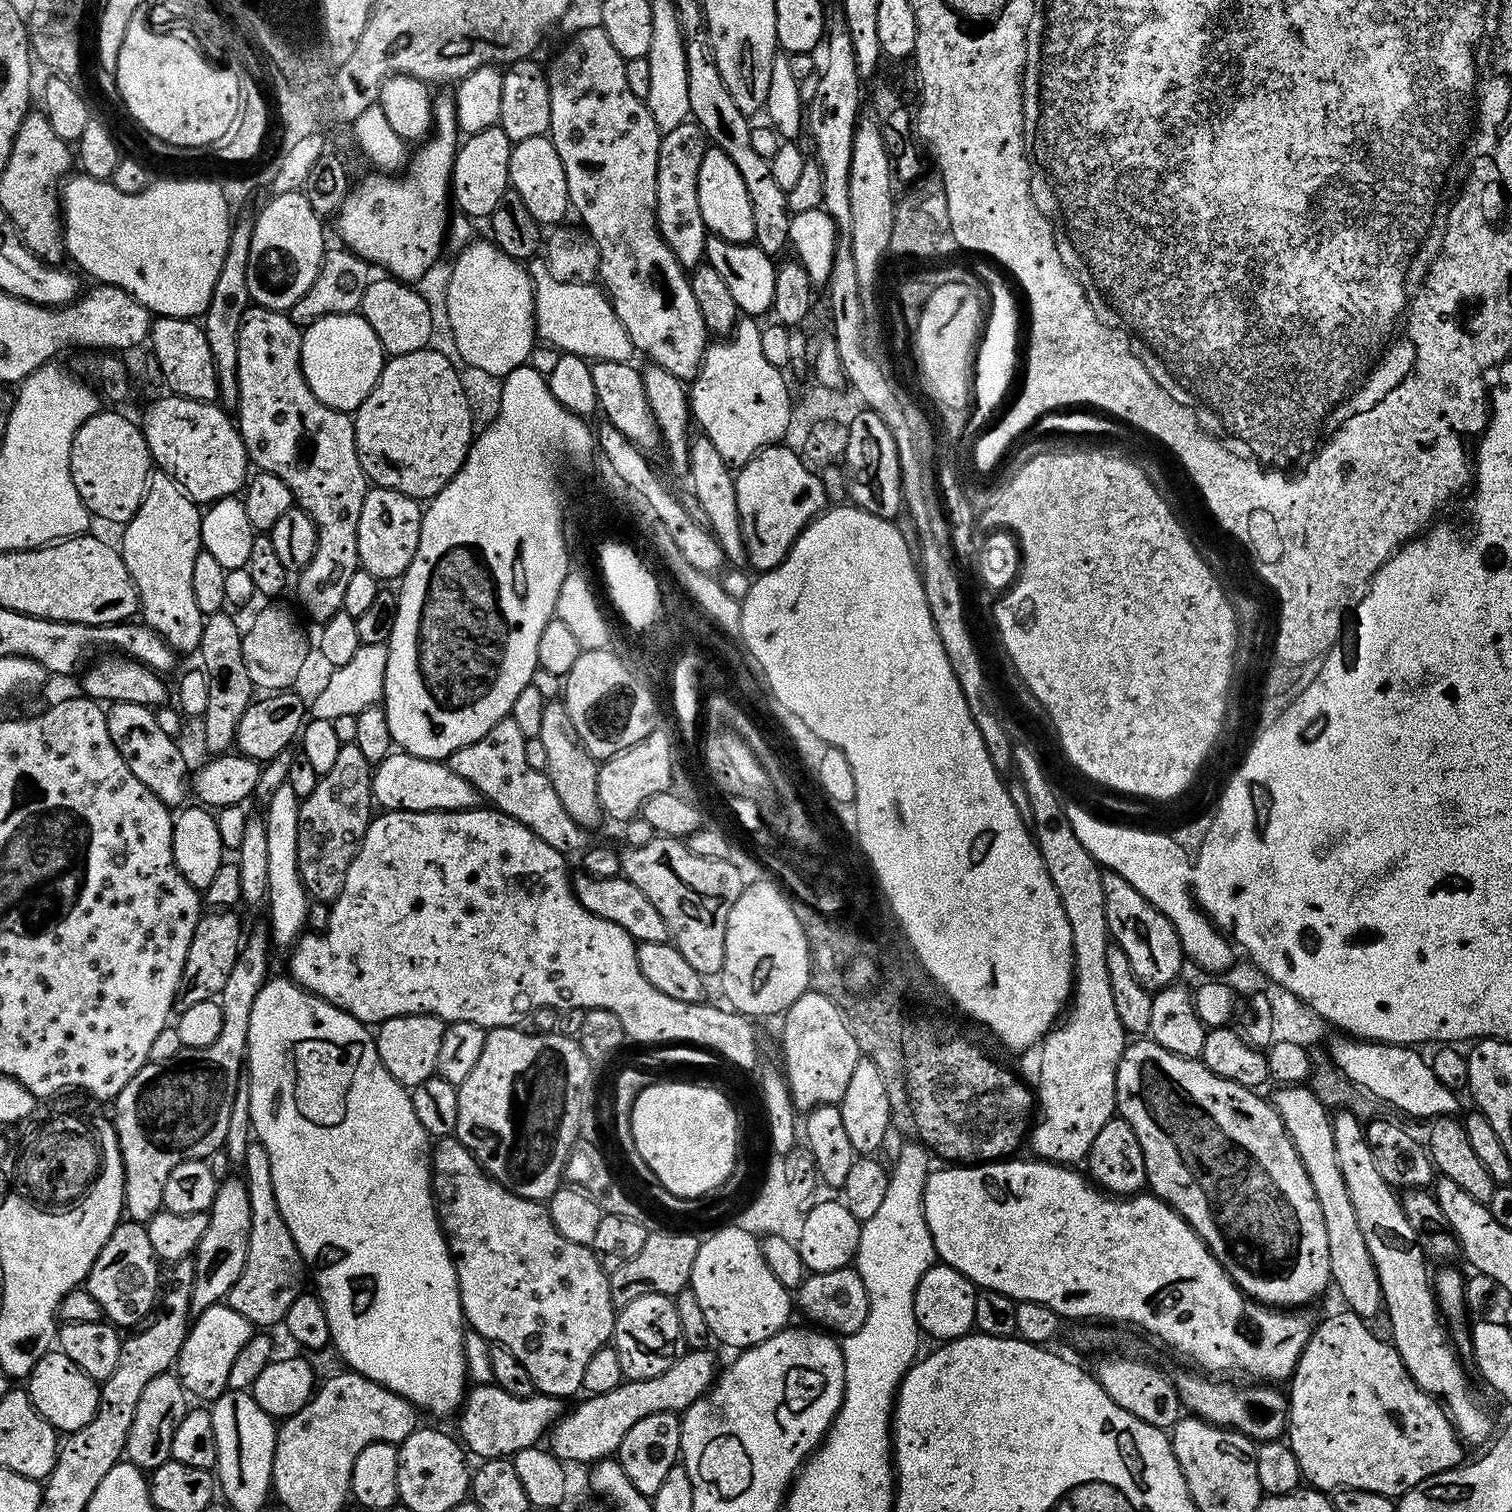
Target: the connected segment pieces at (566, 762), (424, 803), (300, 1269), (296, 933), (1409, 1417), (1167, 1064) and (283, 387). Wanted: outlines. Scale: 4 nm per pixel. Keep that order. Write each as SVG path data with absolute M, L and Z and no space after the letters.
M563 699L545 703L542 710L542 730L538 730L535 739L540 740L546 750L544 771L548 773L550 786L554 786L562 806L566 806L566 814L570 814L574 822L585 830L598 827L600 820L602 821L598 794L598 760L578 738L578 730L574 730L570 710L566 710Z
M393 750L372 773L372 798L381 809L406 812L465 812L481 803L482 797L466 778L454 774L447 763L411 756L403 750Z
M258 1142L248 1145L242 1176L250 1194L250 1250L246 1254L246 1266L238 1282L234 1282L234 1286L228 1291L226 1302L257 1329L272 1330L268 1328L274 1327L275 1324L277 1327L283 1321L286 1310L290 1310L294 1298L298 1298L300 1293L305 1291L306 1265L298 1246L294 1246L294 1238L290 1238L290 1230L286 1230L286 1222L282 1222L282 1214L278 1210L278 1198L274 1198L274 1182L270 1178L270 1158Z
M286 783L274 790L274 798L266 806L266 842L270 842L270 882L268 883L267 903L272 904L270 919L270 939L273 945L291 945L305 931L305 920L309 897L304 890L304 883L298 874L298 810L301 797L290 790Z
M1343 1310L1336 1312L1333 1316L1328 1316L1324 1321L1317 1323L1312 1330L1312 1336L1306 1342L1302 1354L1296 1363L1296 1369L1291 1374L1290 1385L1292 1389L1287 1389L1288 1398L1288 1426L1286 1429L1286 1443L1294 1450L1294 1458L1298 1458L1298 1466L1302 1470L1304 1480L1307 1481L1313 1489L1316 1490L1339 1490L1342 1488L1357 1488L1367 1492L1377 1492L1386 1494L1393 1498L1403 1496L1406 1490L1418 1486L1426 1478L1430 1478L1439 1472L1445 1472L1451 1468L1458 1468L1465 1463L1466 1451L1465 1445L1460 1439L1459 1432L1456 1431L1456 1425L1452 1423L1443 1403L1437 1397L1431 1396L1429 1392L1416 1385L1414 1378L1406 1370L1398 1350L1387 1339L1379 1340L1371 1332L1369 1325L1362 1319L1357 1312Z
M1136 1038L1136 1039L1133 1039L1133 1040L1136 1040L1136 1041L1134 1041L1134 1042L1133 1042L1133 1044L1132 1044L1132 1041L1131 1041L1131 1043L1129 1043L1129 1044L1128 1044L1128 1045L1127 1045L1127 1047L1125 1047L1125 1049L1124 1049L1124 1053L1123 1053L1123 1054L1122 1054L1122 1058L1121 1058L1121 1059L1120 1059L1120 1061L1119 1061L1119 1062L1118 1062L1118 1070L1117 1070L1117 1071L1116 1071L1116 1110L1117 1110L1117 1113L1118 1113L1118 1116L1119 1116L1119 1119L1122 1119L1122 1120L1125 1120L1125 1121L1126 1121L1126 1122L1130 1122L1130 1130L1134 1130L1134 1134L1135 1134L1135 1135L1136 1135L1136 1137L1137 1137L1137 1138L1138 1138L1138 1146L1142 1146L1142 1158L1143 1158L1143 1159L1144 1159L1144 1161L1145 1161L1145 1162L1146 1162L1146 1174L1147 1174L1147 1175L1148 1175L1148 1182L1147 1182L1147 1187L1148 1187L1148 1188L1149 1188L1149 1189L1150 1189L1150 1192L1151 1192L1151 1195L1154 1195L1154 1196L1157 1196L1157 1197L1158 1197L1158 1199L1160 1199L1160 1200L1165 1200L1165 1202L1167 1202L1167 1204L1168 1204L1168 1205L1169 1205L1169 1206L1171 1206L1171 1207L1172 1207L1172 1208L1173 1208L1173 1210L1175 1210L1175 1212L1177 1212L1177 1213L1178 1213L1178 1215L1180 1215L1180 1217L1182 1217L1182 1219L1184 1219L1184 1221L1186 1221L1186 1223L1187 1223L1187 1224L1189 1224L1189 1225L1190 1225L1190 1227L1192 1227L1192 1229L1193 1229L1193 1230L1195 1230L1195 1232L1196 1232L1196 1233L1197 1233L1197 1234L1199 1234L1199 1235L1200 1235L1200 1237L1201 1237L1201 1238L1202 1238L1202 1242L1206 1242L1206 1246L1207 1246L1207 1247L1208 1247L1208 1249L1210 1249L1210 1250L1211 1250L1211 1252L1212 1252L1212 1253L1213 1253L1213 1254L1214 1254L1214 1258L1215 1258L1215 1259L1216 1259L1216 1261L1217 1261L1217 1262L1218 1262L1218 1263L1219 1263L1219 1264L1221 1264L1221 1265L1222 1265L1222 1266L1223 1266L1223 1268L1224 1268L1224 1269L1226 1269L1226 1270L1227 1270L1227 1272L1228 1272L1228 1273L1229 1273L1229 1274L1230 1274L1230 1278L1231 1278L1231 1279L1232 1279L1232 1280L1233 1280L1233 1282L1235 1282L1235 1284L1236 1284L1236 1285L1238 1285L1238 1287L1240 1287L1240 1289L1242 1289L1242 1290L1243 1290L1243 1291L1244 1291L1244 1294L1245 1294L1245 1296L1247 1296L1247 1297L1249 1297L1249 1298L1251 1298L1251 1299L1253 1299L1253 1300L1259 1300L1259 1301L1260 1301L1260 1303L1261 1303L1261 1304L1263 1304L1263 1305L1265 1305L1265 1306L1271 1306L1271 1307L1274 1307L1274 1308L1276 1308L1276 1309L1279 1309L1279 1310L1296 1310L1296 1309L1299 1309L1299 1308L1300 1308L1300 1307L1301 1307L1301 1306L1306 1306L1306 1305L1302 1305L1302 1304L1308 1304L1308 1303L1310 1303L1310 1302L1311 1302L1311 1300L1316 1300L1316 1299L1318 1299L1318 1298L1319 1298L1319 1296L1320 1296L1320 1295L1322 1295L1322 1294L1323 1294L1323 1292L1324 1292L1324 1291L1326 1291L1326 1290L1327 1290L1327 1288L1330 1288L1330 1285L1331 1285L1331 1284L1332 1284L1332 1271L1331 1271L1331 1270L1330 1270L1330 1246L1326 1246L1326 1222L1322 1222L1322 1206L1318 1206L1318 1198L1317 1198L1317 1197L1316 1197L1316 1195L1315 1195L1315 1194L1314 1194L1314 1186L1310 1186L1310 1178L1309 1178L1309 1177L1308 1177L1308 1175L1307 1175L1307 1174L1306 1174L1306 1166L1302 1166L1302 1158L1301 1158L1301 1157L1300 1157L1300 1155L1299 1155L1299 1154L1298 1154L1298 1150L1297 1150L1297 1149L1296 1149L1296 1147L1295 1147L1295 1146L1294 1146L1294 1142L1293 1142L1293 1141L1292 1141L1292 1139L1290 1139L1290 1137L1288 1137L1288 1131L1287 1131L1287 1130L1286 1130L1286 1126L1285 1126L1285 1125L1284 1125L1284 1123L1283 1123L1283 1122L1282 1122L1282 1118L1281 1118L1281 1117L1280 1117L1280 1115L1279 1115L1279 1114L1278 1114L1278 1113L1276 1113L1276 1109L1275 1109L1275 1108L1273 1108L1273 1107L1272 1107L1272 1105L1271 1105L1271 1103L1269 1103L1269 1101L1268 1101L1268 1100L1267 1100L1267 1099L1265 1099L1265 1097L1264 1097L1264 1100L1263 1100L1263 1098L1262 1098L1262 1097L1260 1097L1260 1096L1259 1096L1259 1095L1260 1095L1260 1094L1261 1094L1261 1093L1260 1093L1260 1092L1259 1092L1259 1091L1256 1091L1256 1090L1253 1090L1253 1089L1250 1089L1250 1088L1247 1088L1247 1087L1246 1087L1246 1086L1242 1086L1242 1085L1241 1085L1241 1084L1239 1084L1239 1083L1238 1083L1238 1082L1230 1082L1230 1081L1229 1081L1229 1080L1227 1080L1227 1079L1226 1079L1226 1078L1222 1078L1222 1077L1221 1077L1221 1076L1219 1076L1219 1075L1218 1075L1218 1074L1214 1074L1214 1070L1210 1070L1210 1069L1209 1069L1209 1068L1207 1068L1207 1067L1206 1067L1206 1065L1204 1065L1204 1061L1203 1061L1203 1060L1201 1060L1201 1059L1199 1059L1199 1058L1197 1058L1197 1057L1194 1057L1194 1056L1179 1056L1179 1055L1178 1055L1178 1054L1170 1054L1170 1050L1166 1050L1166 1049L1165 1049L1165 1048L1163 1048L1163 1047L1162 1047L1162 1046L1158 1046L1158 1045L1157 1045L1157 1044L1156 1044L1156 1043L1154 1043L1154 1042L1153 1042L1153 1041L1152 1041L1152 1039L1151 1039L1151 1038Z
M249 306L245 310L237 334L237 376L240 391L238 427L249 461L259 471L278 474L278 478L282 478L282 482L290 486L293 501L314 522L314 558L310 558L306 567L300 569L294 580L294 588L296 584L296 596L300 599L305 614L312 620L323 622L342 611L342 597L346 594L346 586L350 577L360 568L358 518L362 518L362 502L368 493L370 481L364 475L362 462L358 462L353 417L323 404L306 382L300 365L301 339L301 329L297 328L287 314L259 306Z

